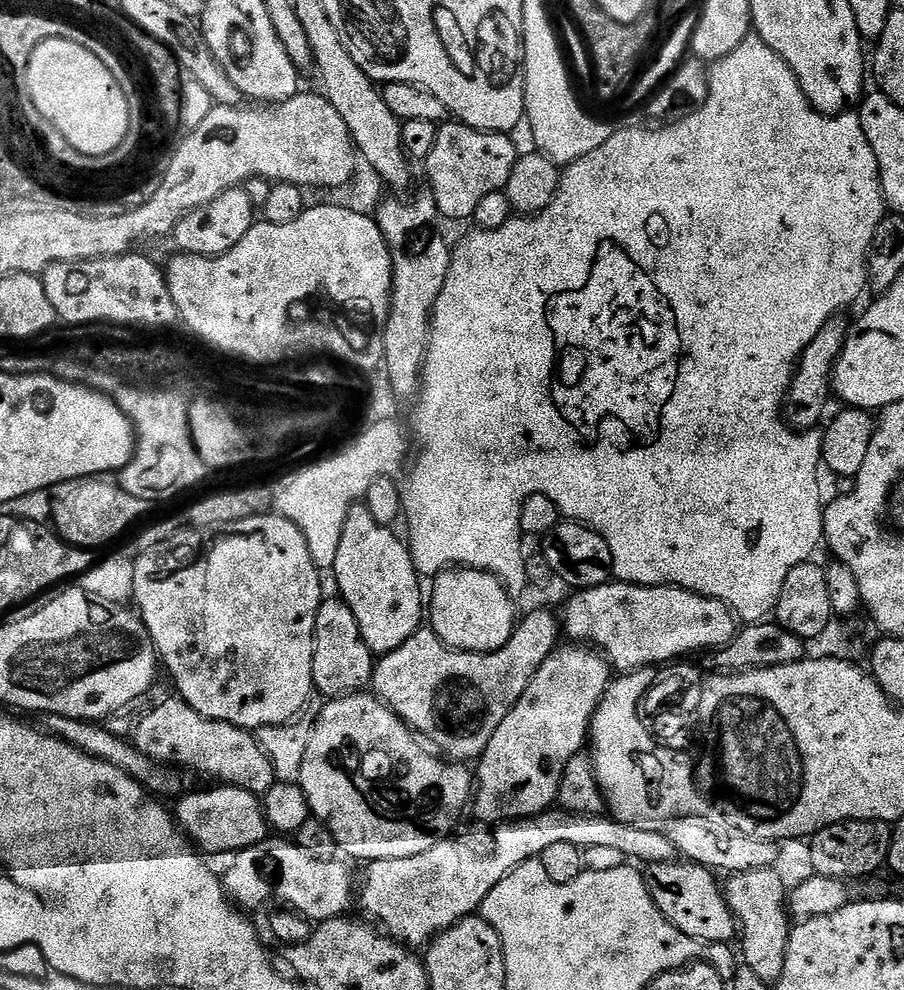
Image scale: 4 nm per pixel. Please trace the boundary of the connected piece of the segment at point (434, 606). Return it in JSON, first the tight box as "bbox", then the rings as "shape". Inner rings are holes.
{"bbox":[430,568,518,652],"shape":[[[461,568],[441,572],[435,577],[430,592],[431,631],[443,644],[462,652],[496,652],[518,627],[518,615],[512,610],[513,597],[509,596],[499,578],[476,568]]]}

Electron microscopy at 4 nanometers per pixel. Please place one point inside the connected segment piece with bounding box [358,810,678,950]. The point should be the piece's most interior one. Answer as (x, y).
(414, 899)

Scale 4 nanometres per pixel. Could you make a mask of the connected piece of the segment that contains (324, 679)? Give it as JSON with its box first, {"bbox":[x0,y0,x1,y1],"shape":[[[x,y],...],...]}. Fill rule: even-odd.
{"bbox":[312,598,374,698],"shape":[[[325,598],[320,602],[318,618],[314,626],[314,666],[312,667],[312,686],[324,698],[351,696],[365,691],[372,683],[374,654],[362,638],[358,618],[343,599]]]}

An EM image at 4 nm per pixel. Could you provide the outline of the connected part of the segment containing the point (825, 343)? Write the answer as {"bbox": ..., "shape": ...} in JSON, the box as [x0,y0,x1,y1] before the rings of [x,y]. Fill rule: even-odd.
{"bbox":[783,315,850,430],"shape":[[[843,315],[830,317],[826,326],[818,330],[818,338],[814,338],[814,342],[810,342],[810,346],[806,346],[806,350],[800,355],[800,363],[796,365],[796,375],[792,378],[783,410],[787,423],[797,430],[819,429],[825,419],[824,411],[828,408],[828,396],[830,400],[833,395],[832,371],[842,354],[842,346],[846,342],[850,327],[849,321],[846,322],[844,319]]]}

